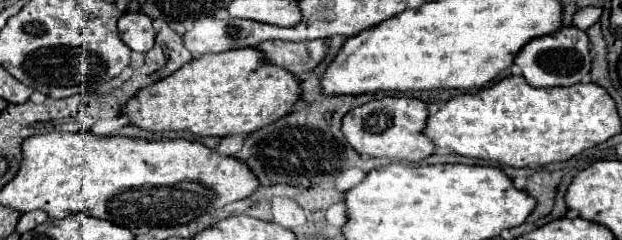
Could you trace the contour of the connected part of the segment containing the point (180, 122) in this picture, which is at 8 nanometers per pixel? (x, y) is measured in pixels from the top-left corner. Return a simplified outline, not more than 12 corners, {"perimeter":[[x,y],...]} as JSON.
{"perimeter":[[258,47],[196,57],[122,113],[148,131],[254,133],[302,97]]}

